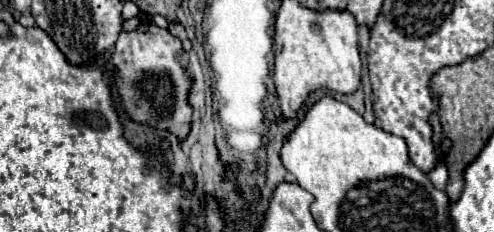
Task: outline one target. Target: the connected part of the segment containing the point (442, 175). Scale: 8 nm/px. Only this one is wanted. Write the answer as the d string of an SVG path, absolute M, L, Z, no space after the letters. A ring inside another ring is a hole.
M443 162L438 163L435 168L428 173L430 181L437 189L445 191L448 180L448 171Z

